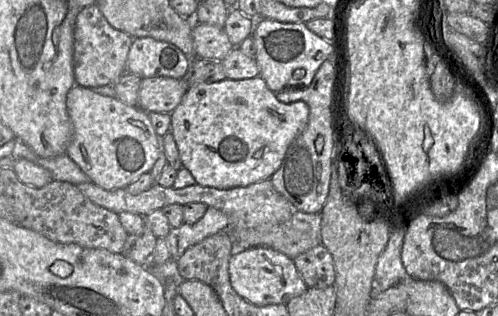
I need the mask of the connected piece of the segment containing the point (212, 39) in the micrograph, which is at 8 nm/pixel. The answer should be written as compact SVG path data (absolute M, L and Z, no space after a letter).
M193 23L191 35L196 57L221 61L234 48L221 27Z

